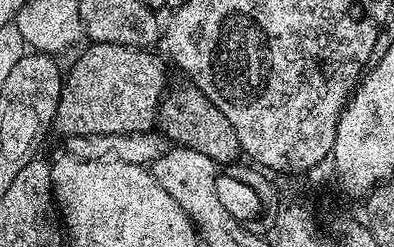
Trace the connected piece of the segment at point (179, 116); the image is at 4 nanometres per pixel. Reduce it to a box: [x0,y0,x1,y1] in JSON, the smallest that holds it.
[158,86,241,166]

